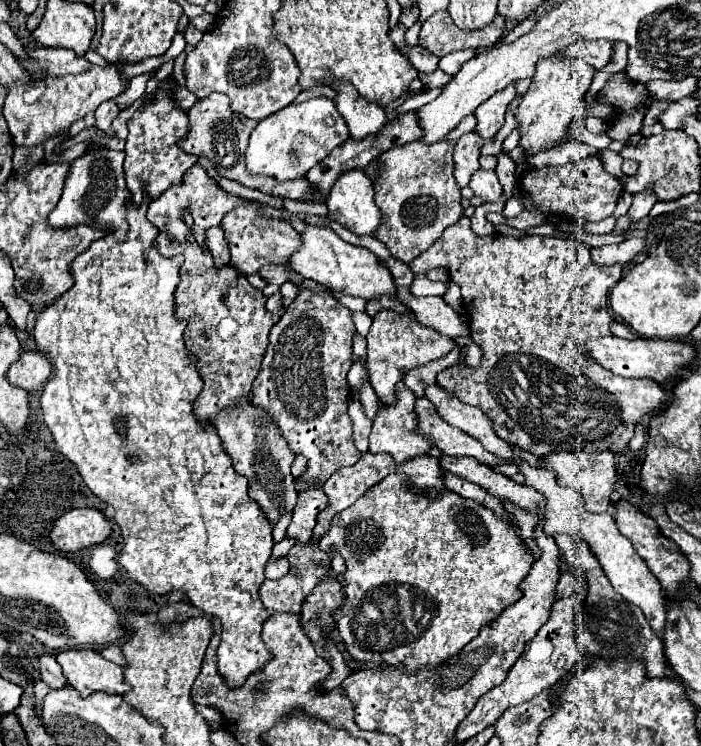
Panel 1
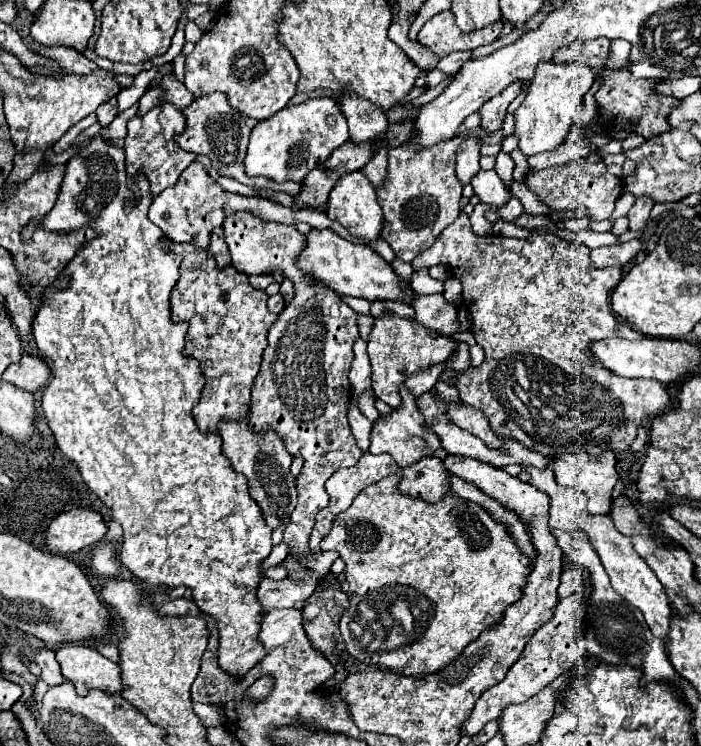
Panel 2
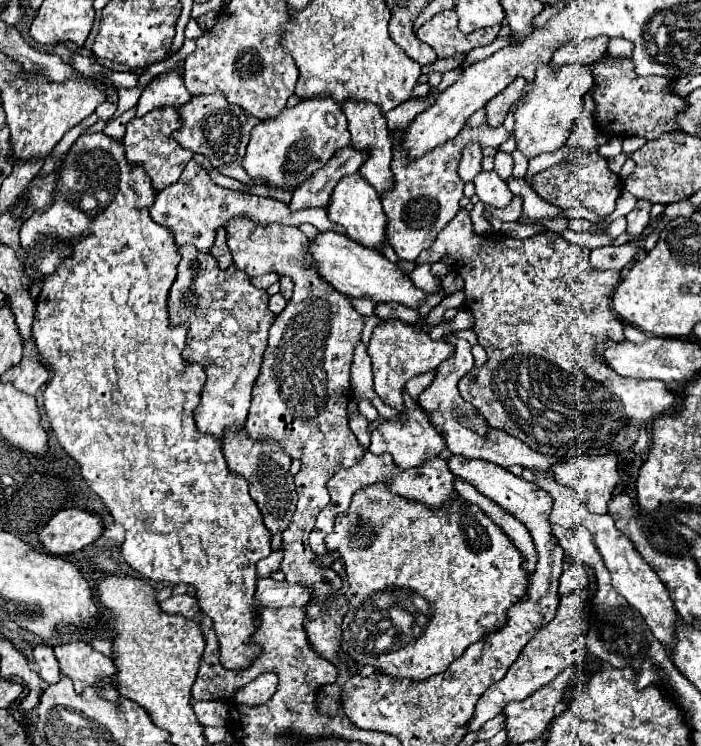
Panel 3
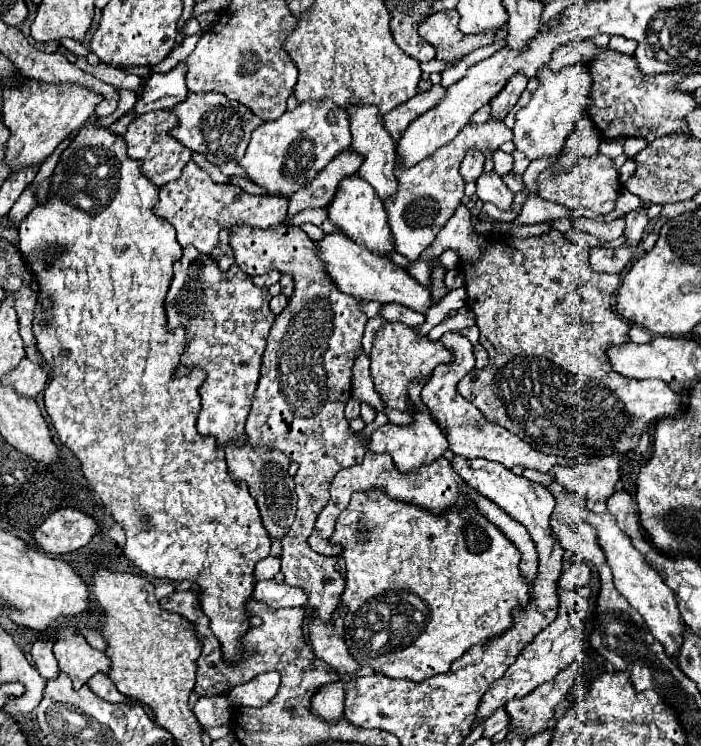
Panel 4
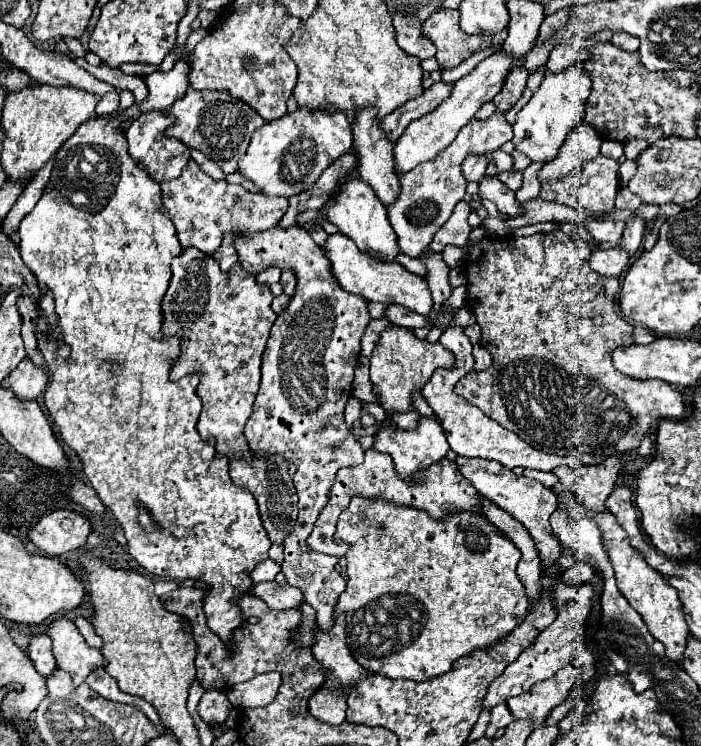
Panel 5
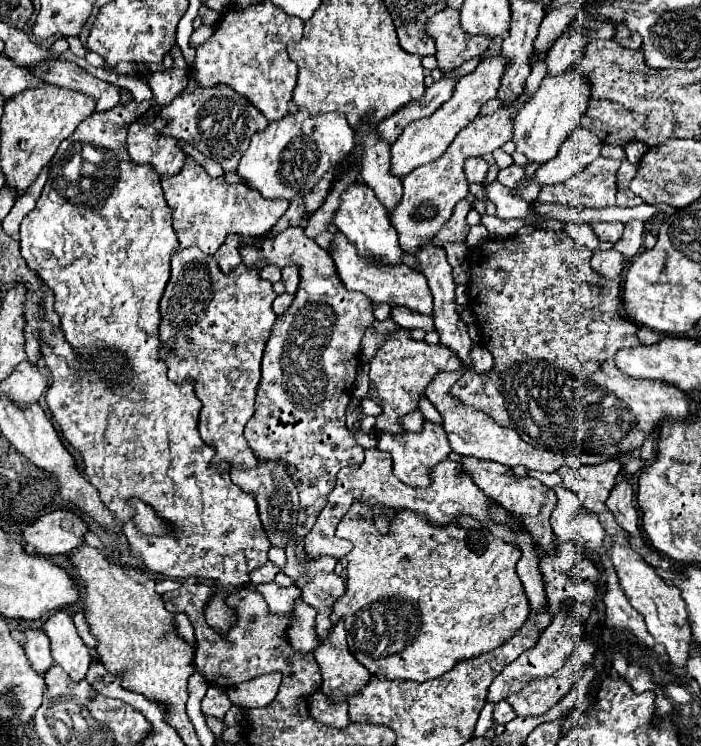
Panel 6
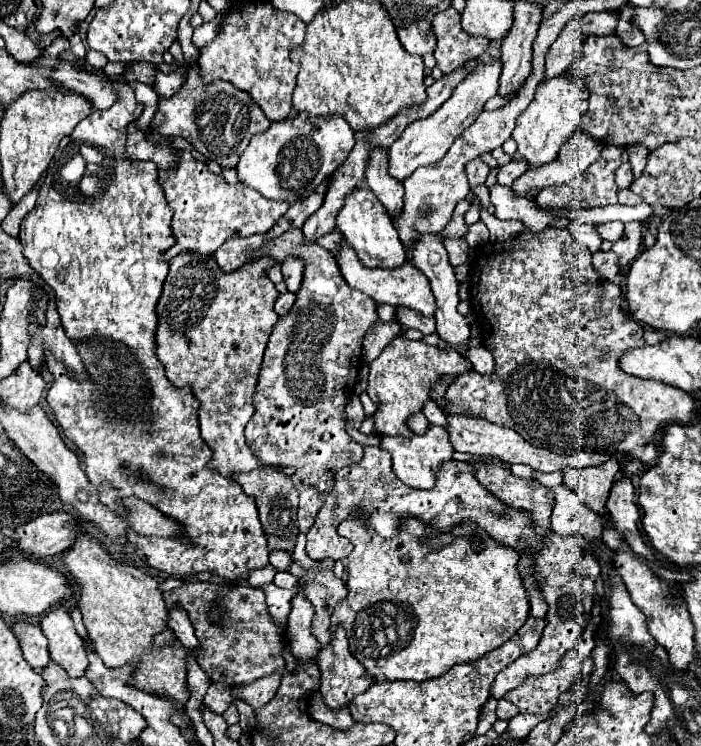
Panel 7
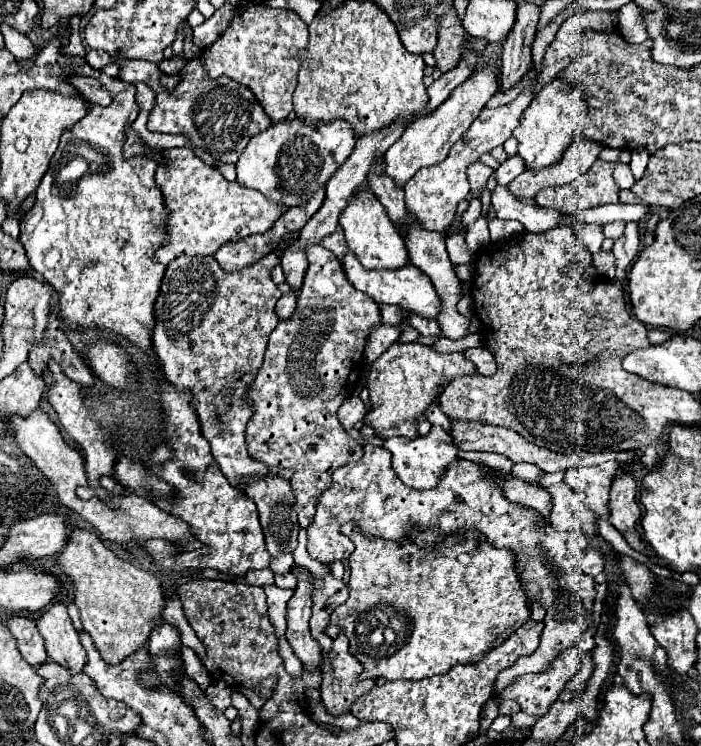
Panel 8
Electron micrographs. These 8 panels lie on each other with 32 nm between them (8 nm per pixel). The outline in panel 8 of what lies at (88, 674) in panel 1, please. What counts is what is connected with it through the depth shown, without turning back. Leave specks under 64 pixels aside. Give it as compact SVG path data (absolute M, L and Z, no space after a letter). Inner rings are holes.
M52 602L50 608L42 610L42 614L36 616L36 628L46 642L50 660L70 668L72 672L80 672L84 668L86 650L80 644L64 602Z

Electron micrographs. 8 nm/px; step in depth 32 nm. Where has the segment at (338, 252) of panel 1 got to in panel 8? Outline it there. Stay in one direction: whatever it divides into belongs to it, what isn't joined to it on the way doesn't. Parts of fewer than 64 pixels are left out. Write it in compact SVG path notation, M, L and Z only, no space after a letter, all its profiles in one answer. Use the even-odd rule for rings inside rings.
M350 252L342 258L342 266L344 266L344 272L346 272L348 280L352 282L352 286L366 292L378 304L396 304L404 310L420 314L422 318L438 318L442 300L438 298L438 292L434 292L430 278L422 270L418 270L416 266L408 264L404 268L398 268L398 270L366 270L358 264L354 254L350 254Z

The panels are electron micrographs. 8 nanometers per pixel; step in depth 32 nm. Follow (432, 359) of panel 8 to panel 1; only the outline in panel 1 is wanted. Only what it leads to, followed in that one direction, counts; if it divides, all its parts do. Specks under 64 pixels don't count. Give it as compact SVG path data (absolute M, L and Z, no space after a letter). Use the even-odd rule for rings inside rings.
M382 310L378 316L374 316L372 328L370 328L366 340L368 340L370 384L372 384L374 392L378 394L380 402L384 402L384 404L394 402L396 384L398 384L398 380L404 380L404 376L410 370L414 370L416 366L440 360L456 348L456 342L450 336L440 336L436 330L422 326L414 318L414 314L400 316L392 310Z

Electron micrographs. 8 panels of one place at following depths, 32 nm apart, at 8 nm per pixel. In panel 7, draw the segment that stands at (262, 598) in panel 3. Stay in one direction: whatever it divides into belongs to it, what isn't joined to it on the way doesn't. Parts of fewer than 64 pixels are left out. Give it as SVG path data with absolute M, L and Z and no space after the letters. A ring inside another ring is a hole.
M266 584L262 590L266 594L270 616L274 618L274 622L278 622L280 626L285 628L288 612L290 612L290 600L298 590L296 588L284 590L284 588L278 588L278 586L272 586L272 584Z

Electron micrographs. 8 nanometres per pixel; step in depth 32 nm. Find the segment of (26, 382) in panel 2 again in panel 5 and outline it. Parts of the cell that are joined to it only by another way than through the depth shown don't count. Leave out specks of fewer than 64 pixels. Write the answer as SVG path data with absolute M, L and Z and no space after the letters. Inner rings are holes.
M28 358L22 360L20 366L14 368L2 380L2 388L14 392L22 402L36 400L46 390L46 384L48 384L46 374L38 366L34 366Z

